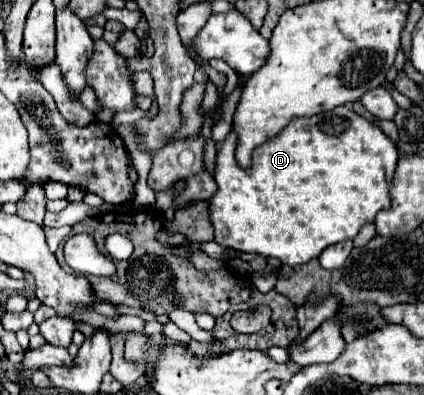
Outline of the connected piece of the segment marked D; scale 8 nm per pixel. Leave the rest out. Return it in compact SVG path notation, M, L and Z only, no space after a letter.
M336 107L328 113L320 113L316 117L296 117L296 121L290 121L284 131L280 131L280 135L268 139L266 143L262 143L260 147L254 149L252 153L252 165L248 169L240 167L234 159L234 149L237 145L237 135L231 131L228 137L222 141L222 145L218 147L218 155L216 155L216 167L214 167L214 181L218 185L216 193L210 197L208 201L208 209L210 209L210 221L214 227L214 241L226 249L234 249L234 251L244 251L244 253L258 253L258 255L266 255L266 257L274 257L278 261L282 261L284 265L302 265L308 263L310 259L318 257L326 247L340 243L344 239L354 239L358 235L358 231L362 229L364 223L374 221L376 213L384 207L390 205L390 195L388 189L392 185L392 175L396 171L396 163L398 163L398 151L396 145L380 131L378 125L368 123L368 119L360 117L358 113L354 113L348 107Z

